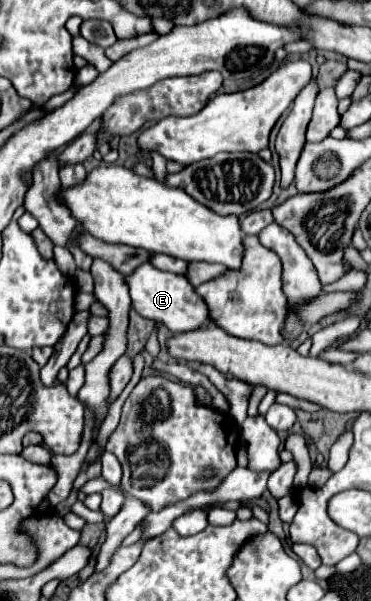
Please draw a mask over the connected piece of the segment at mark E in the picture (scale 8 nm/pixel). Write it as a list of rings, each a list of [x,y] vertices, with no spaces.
[[[143,263],[131,275],[125,277],[125,283],[129,287],[133,309],[141,317],[147,317],[151,321],[161,321],[171,333],[193,331],[193,327],[203,327],[209,321],[207,315],[209,311],[205,307],[205,301],[199,299],[199,295],[183,275],[161,271],[151,263]]]

